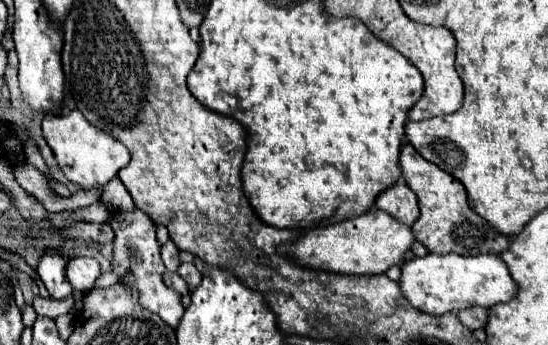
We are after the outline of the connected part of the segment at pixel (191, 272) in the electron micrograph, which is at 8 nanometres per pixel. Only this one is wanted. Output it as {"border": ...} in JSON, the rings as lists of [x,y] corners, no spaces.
{"border":[[[185,262],[185,264],[181,264],[179,266],[179,270],[177,270],[185,280],[187,280],[187,284],[189,284],[189,290],[193,290],[193,288],[197,288],[199,286],[199,282],[201,282],[201,272],[195,268],[195,264],[191,264],[191,262]]]}

